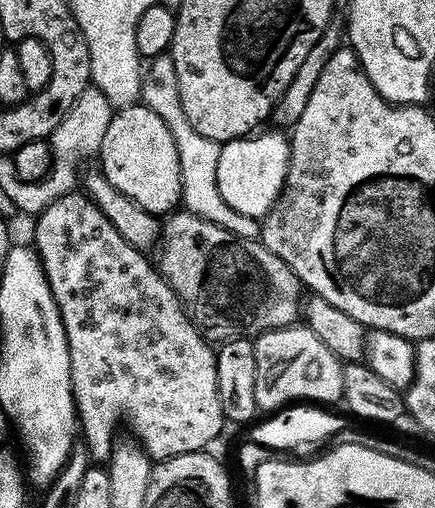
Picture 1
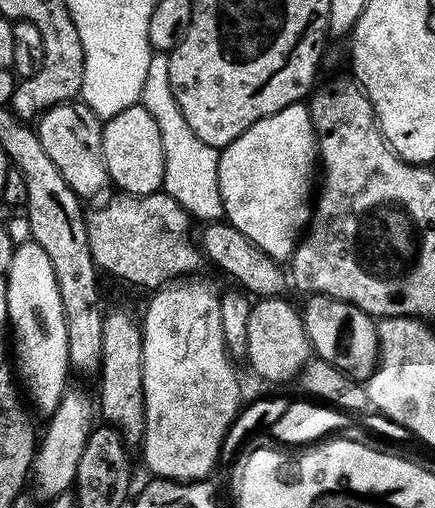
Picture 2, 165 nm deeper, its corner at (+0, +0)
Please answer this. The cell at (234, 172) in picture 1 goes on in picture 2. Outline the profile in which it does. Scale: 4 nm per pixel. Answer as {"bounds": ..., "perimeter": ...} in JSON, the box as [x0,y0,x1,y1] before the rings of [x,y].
{"bounds":[218,103,318,262],"perimeter":[[[307,103],[291,104],[278,114],[270,114],[250,130],[246,130],[234,142],[230,142],[220,153],[218,162],[218,190],[222,194],[224,215],[258,250],[266,250],[270,258],[281,262],[291,261],[292,251],[300,243],[311,219],[314,207],[314,180],[312,171],[318,168],[318,149],[316,131],[312,125],[312,116]]]}

